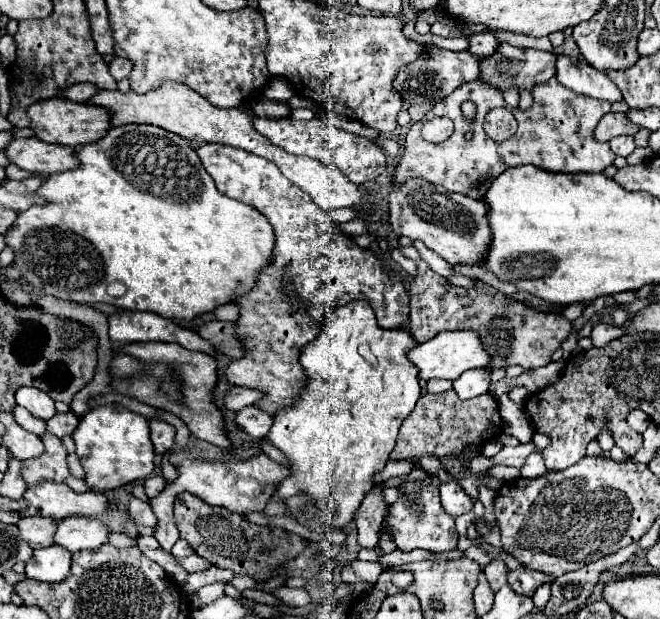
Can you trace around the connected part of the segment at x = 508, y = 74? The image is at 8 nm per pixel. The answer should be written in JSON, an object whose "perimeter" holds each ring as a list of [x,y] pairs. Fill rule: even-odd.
{"perimeter":[[[500,41],[498,51],[480,59],[478,63],[480,63],[478,79],[502,93],[508,89],[516,89],[518,93],[522,89],[532,91],[532,87],[542,85],[554,77],[554,53],[546,53],[546,51],[538,51],[538,49],[520,49],[520,47],[512,47],[506,41]]]}

